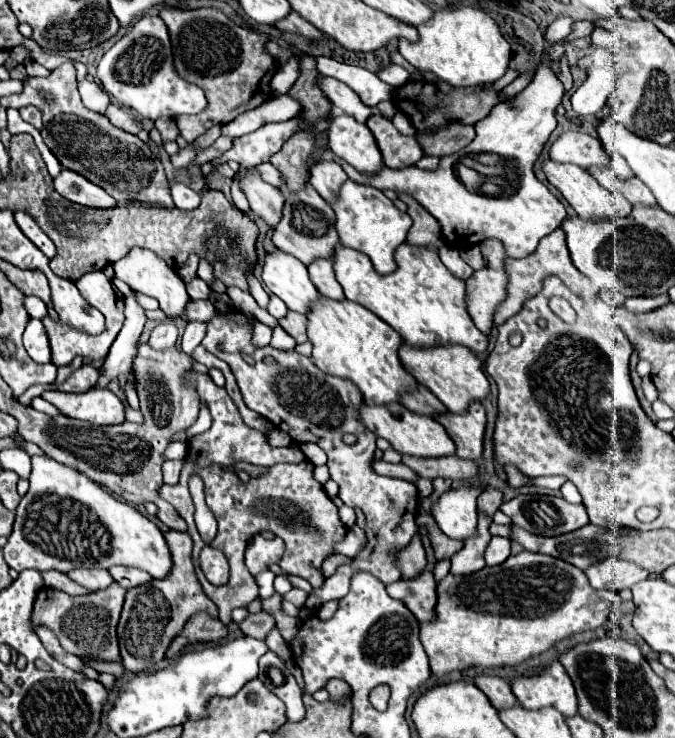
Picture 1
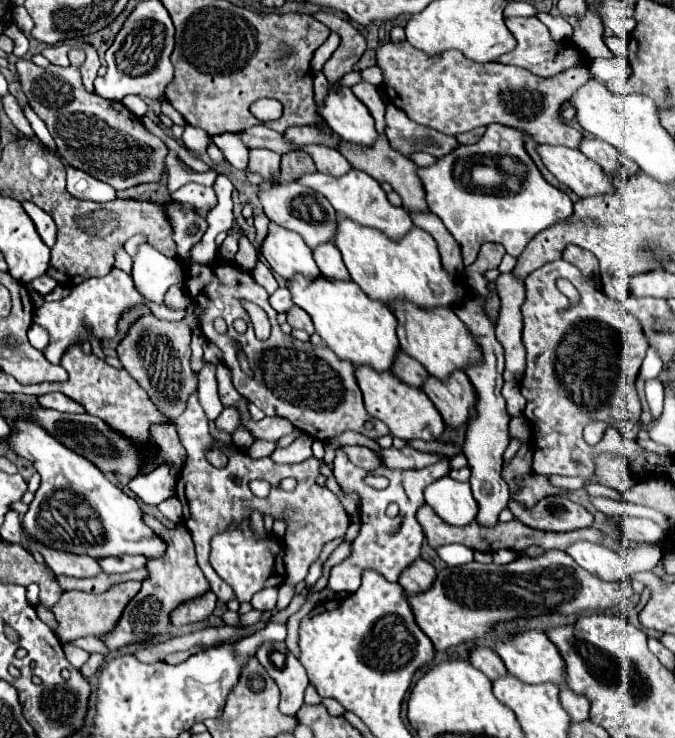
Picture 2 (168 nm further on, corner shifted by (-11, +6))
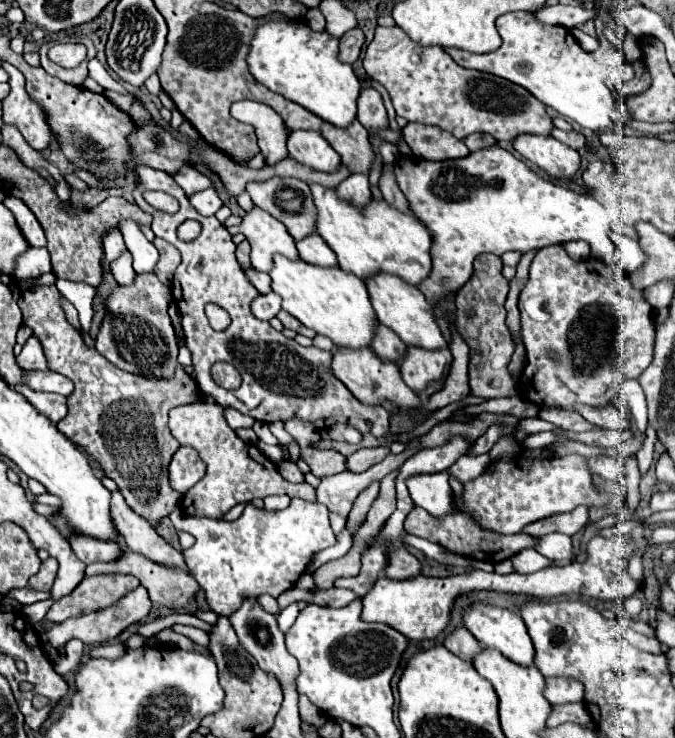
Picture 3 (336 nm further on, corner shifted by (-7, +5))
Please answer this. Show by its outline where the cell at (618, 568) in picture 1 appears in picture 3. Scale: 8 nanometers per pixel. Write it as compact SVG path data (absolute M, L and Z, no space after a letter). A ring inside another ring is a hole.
M547 534L539 538L539 544L535 546L535 550L539 554L543 554L549 560L555 562L573 562L575 554L573 554L573 540L567 534Z

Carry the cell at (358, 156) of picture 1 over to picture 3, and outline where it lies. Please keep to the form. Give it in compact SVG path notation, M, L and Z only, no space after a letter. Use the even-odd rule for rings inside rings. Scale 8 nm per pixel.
M293 20L293 24L267 22L261 24L255 32L255 38L251 42L251 52L247 56L247 64L251 74L257 78L257 82L267 86L269 90L307 108L309 112L317 114L325 122L331 122L333 126L347 128L351 126L351 122L357 120L357 98L359 98L361 82L349 64L337 60L337 48L339 48L337 38L329 36L327 32L313 32L311 28L307 28L303 20Z

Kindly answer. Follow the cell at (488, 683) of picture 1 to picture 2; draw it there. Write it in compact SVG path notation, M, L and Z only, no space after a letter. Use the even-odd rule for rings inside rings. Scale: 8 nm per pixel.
M473 647L469 651L469 663L475 669L483 671L491 681L495 677L503 677L503 673L507 673L507 669L505 669L503 661L499 659L499 655L489 647Z

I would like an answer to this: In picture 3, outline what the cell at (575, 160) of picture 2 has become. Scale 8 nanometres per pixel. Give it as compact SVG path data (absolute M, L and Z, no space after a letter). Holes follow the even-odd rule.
M523 134L521 138L515 138L513 146L523 158L531 160L535 166L539 166L543 172L557 180L573 182L573 178L581 170L579 152L571 150L551 136Z

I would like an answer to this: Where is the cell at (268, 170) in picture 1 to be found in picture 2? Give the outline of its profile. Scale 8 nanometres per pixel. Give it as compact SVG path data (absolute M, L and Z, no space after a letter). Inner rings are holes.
M351 169L351 171L345 173L343 177L331 177L331 175L315 173L315 175L301 177L299 183L301 183L301 185L307 185L307 187L319 191L323 197L327 197L327 201L335 207L335 211L337 211L339 215L345 215L345 217L353 219L353 221L359 223L359 225L375 227L375 229L387 233L391 239L403 237L403 235L413 227L411 217L407 215L407 211L405 211L403 207L393 207L393 205L387 201L387 195L385 195L385 191L381 189L381 185L375 183L375 179L369 177L369 175L363 173L363 171Z

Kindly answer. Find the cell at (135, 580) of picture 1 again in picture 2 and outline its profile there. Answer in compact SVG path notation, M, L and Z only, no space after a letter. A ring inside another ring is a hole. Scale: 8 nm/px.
M121 555L121 557L101 557L97 559L105 573L127 573L131 569L145 567L147 559L143 555Z

